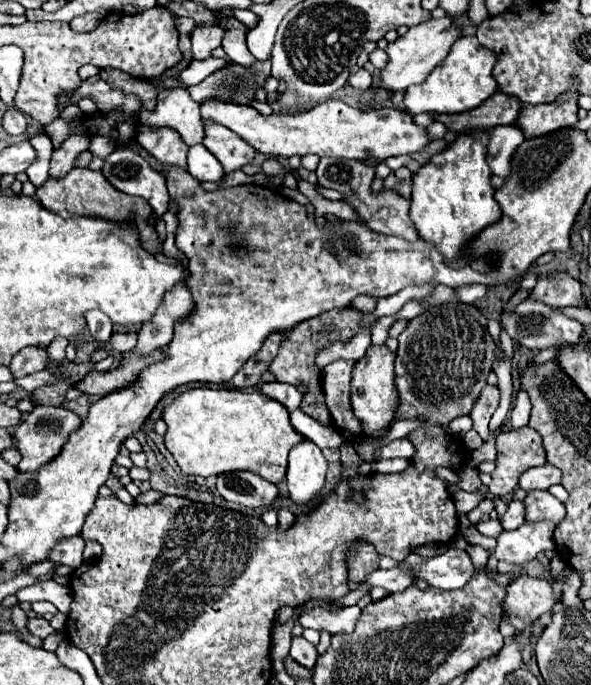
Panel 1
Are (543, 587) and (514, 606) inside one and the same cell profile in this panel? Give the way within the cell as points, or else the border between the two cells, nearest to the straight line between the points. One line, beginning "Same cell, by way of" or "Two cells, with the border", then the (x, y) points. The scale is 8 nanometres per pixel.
Same cell, by way of (530, 591), (520, 604)

